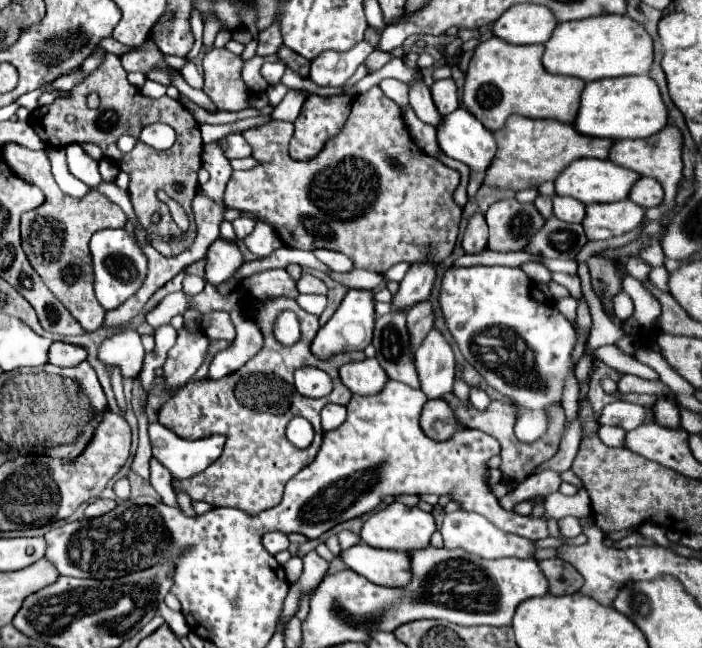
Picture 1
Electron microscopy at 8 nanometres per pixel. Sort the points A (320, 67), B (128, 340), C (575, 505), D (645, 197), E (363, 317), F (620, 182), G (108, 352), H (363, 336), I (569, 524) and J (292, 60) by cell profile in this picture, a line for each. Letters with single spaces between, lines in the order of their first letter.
A
B G
C
D
E H
F
I
J

